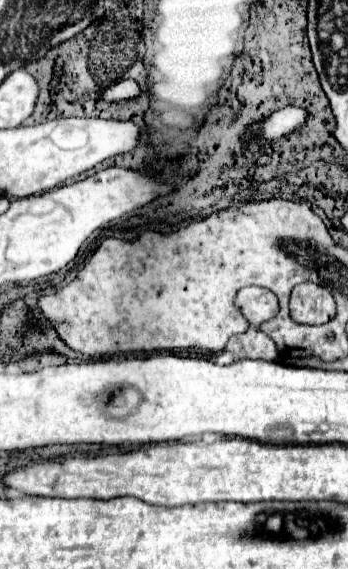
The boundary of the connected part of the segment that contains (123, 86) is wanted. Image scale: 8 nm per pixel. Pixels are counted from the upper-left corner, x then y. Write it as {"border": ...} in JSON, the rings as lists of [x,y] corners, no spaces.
{"border":[[[127,78],[127,80],[119,80],[119,82],[107,86],[105,90],[99,90],[97,98],[103,100],[103,102],[109,102],[109,104],[119,104],[119,102],[125,102],[125,100],[133,100],[141,94],[143,94],[143,90],[141,90],[139,82]]]}

